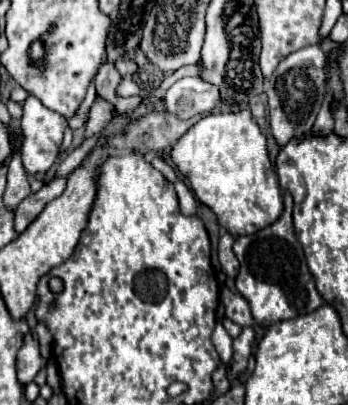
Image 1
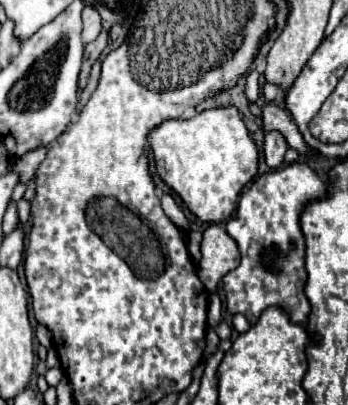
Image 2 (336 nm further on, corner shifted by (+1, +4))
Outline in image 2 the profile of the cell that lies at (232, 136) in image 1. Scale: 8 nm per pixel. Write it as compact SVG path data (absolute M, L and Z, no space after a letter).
M225 106L225 108L211 108L199 112L195 118L189 120L167 120L165 124L157 126L149 134L149 144L155 156L155 166L163 182L177 192L187 208L203 222L211 224L225 224L231 218L235 218L237 204L239 204L239 194L241 190L255 178L257 174L257 146L235 106Z

